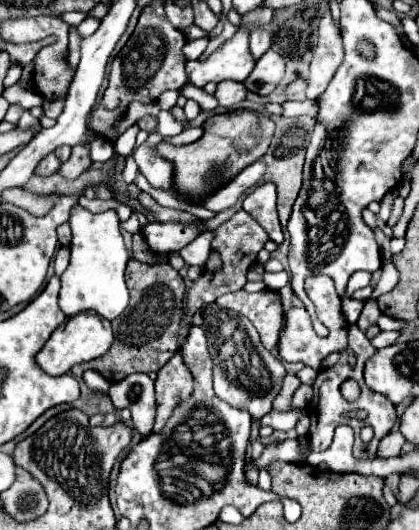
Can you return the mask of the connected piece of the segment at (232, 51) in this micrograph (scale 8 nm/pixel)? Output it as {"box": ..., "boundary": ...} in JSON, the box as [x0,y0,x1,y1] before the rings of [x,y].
{"box":[186,27,255,87],"boundary":[[[239,27],[239,31],[225,41],[205,63],[187,61],[186,72],[195,87],[203,87],[209,81],[245,81],[253,71],[255,59],[249,53],[249,29]]]}

